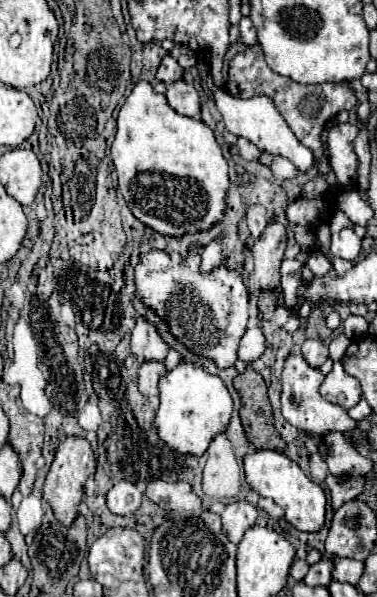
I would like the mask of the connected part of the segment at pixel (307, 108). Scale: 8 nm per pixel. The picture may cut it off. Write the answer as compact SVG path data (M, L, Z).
M261 45L247 47L243 53L237 53L235 59L229 63L229 77L225 83L225 91L233 97L253 97L253 95L269 95L275 99L277 109L281 111L283 119L295 133L295 137L313 151L315 165L321 163L321 141L319 135L323 131L325 121L343 109L351 109L357 105L355 93L347 87L347 83L325 83L325 85L301 85L287 77L277 75L269 69L269 65L263 59Z

